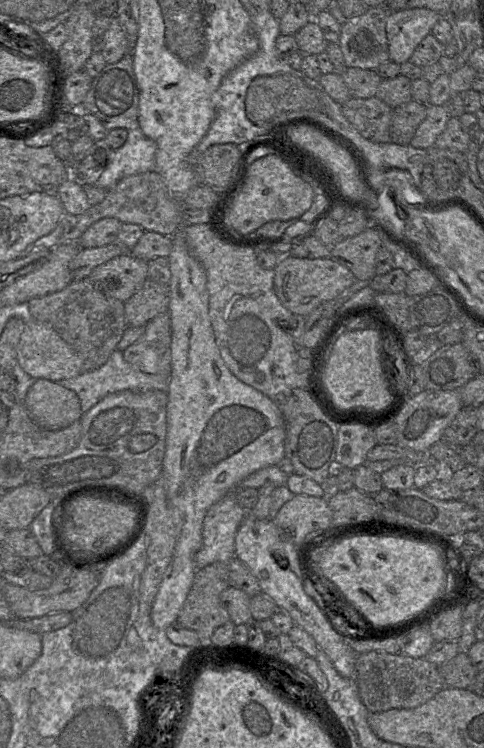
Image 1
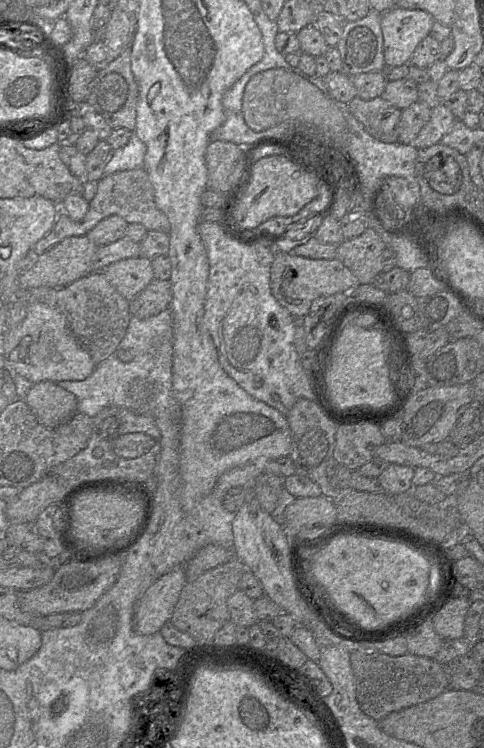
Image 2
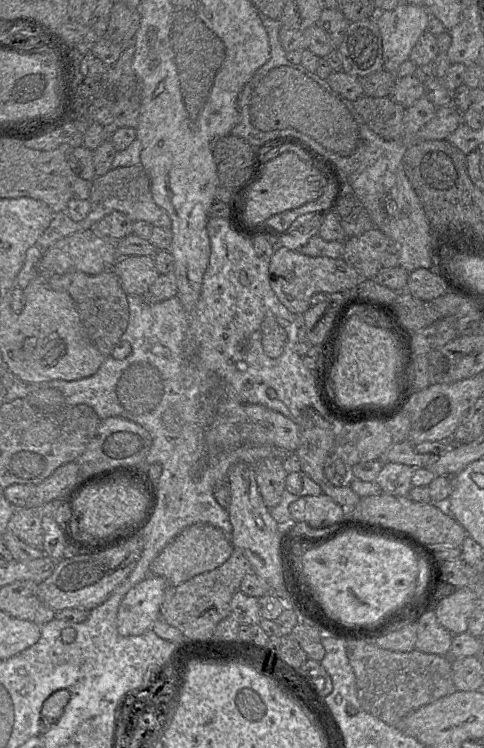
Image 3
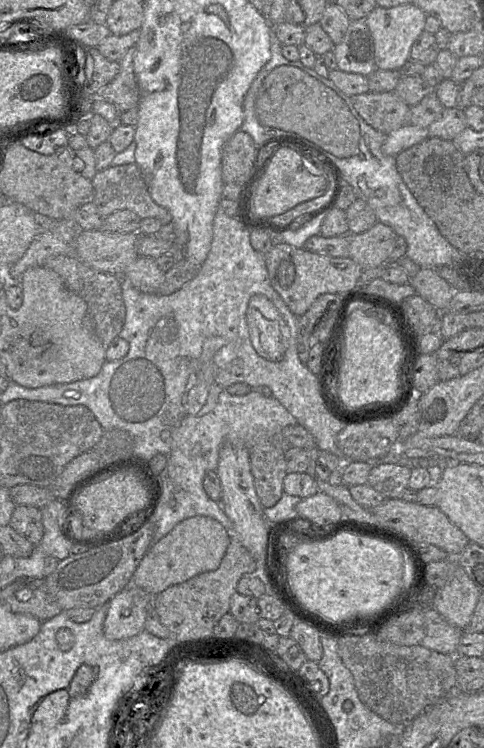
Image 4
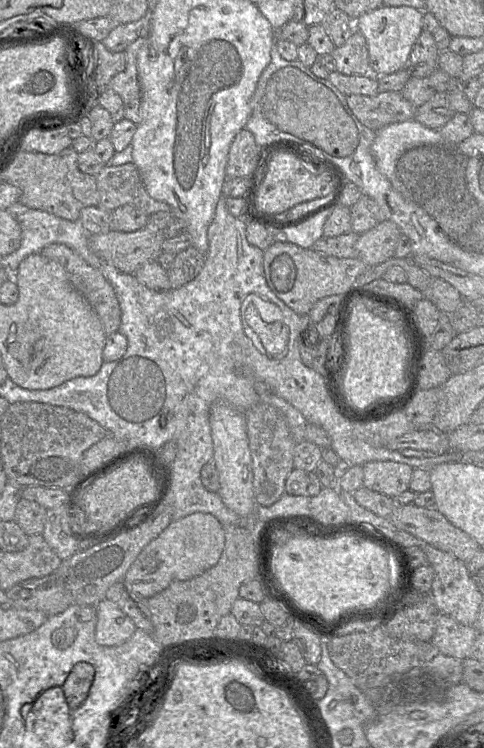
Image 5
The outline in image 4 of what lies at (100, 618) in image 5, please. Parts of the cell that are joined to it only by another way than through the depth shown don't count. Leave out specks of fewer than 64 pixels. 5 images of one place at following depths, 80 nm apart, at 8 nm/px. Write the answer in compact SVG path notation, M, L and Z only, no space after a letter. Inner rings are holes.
M128 586L117 593L108 602L108 611L103 624L104 636L111 641L128 639L144 631L144 624L148 613L148 606L151 605L151 598L148 593L138 587Z

